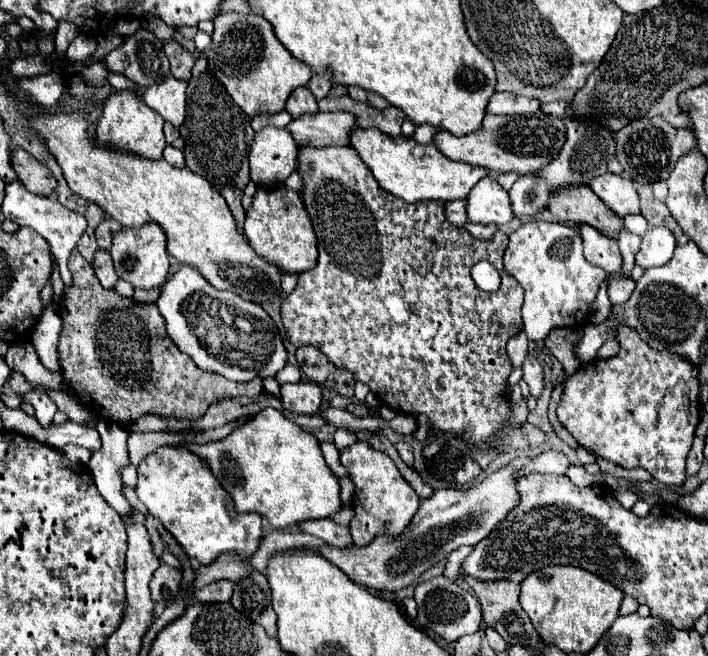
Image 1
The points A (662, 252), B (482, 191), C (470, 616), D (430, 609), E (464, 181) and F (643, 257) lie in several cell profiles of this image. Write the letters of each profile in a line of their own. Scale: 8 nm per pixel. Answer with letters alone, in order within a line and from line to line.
A F
B
C D
E

